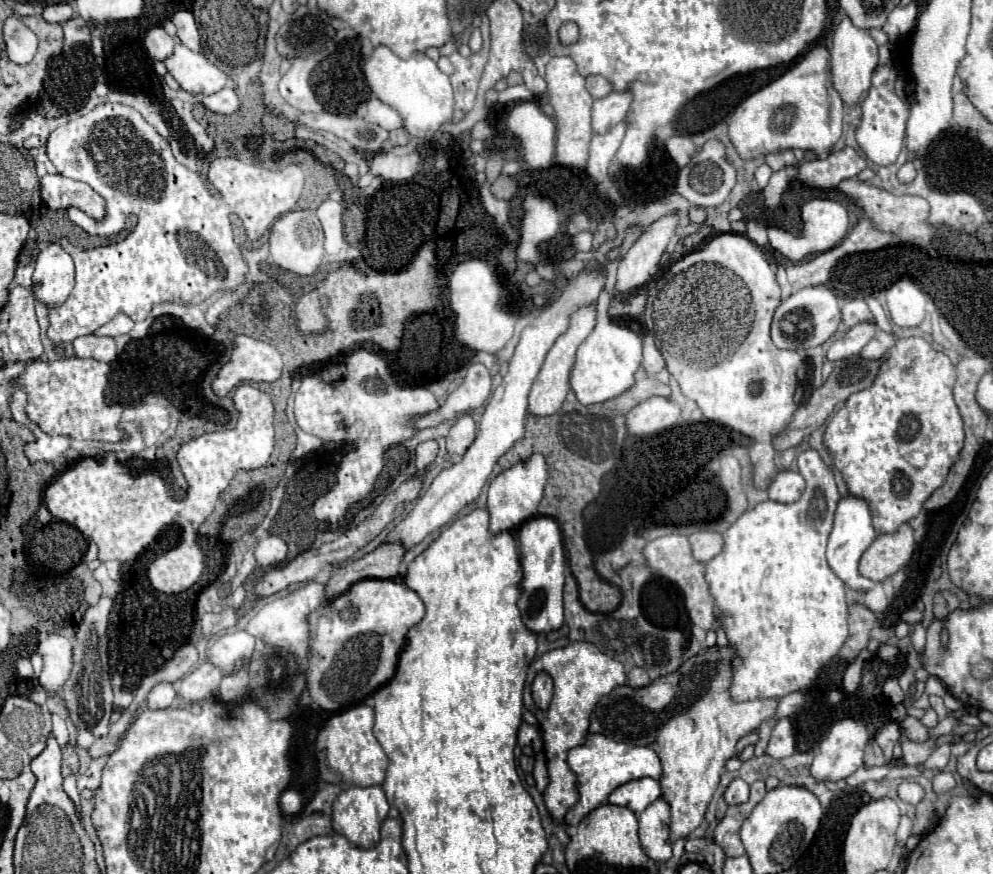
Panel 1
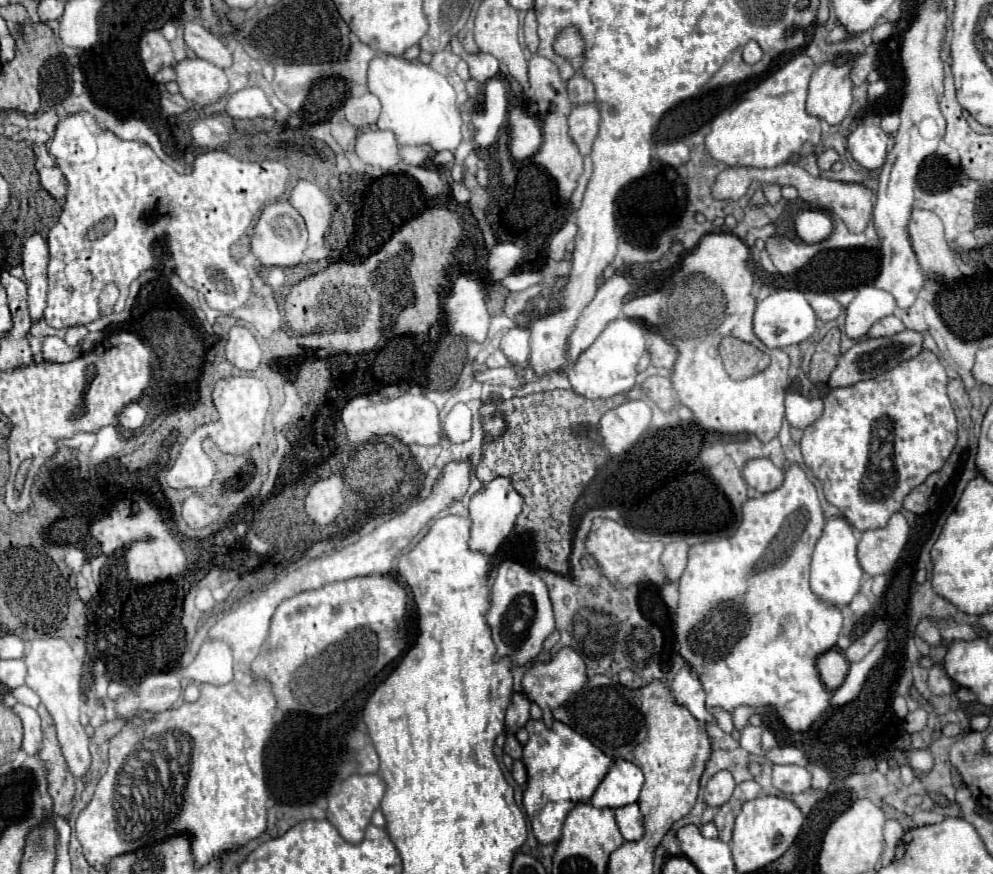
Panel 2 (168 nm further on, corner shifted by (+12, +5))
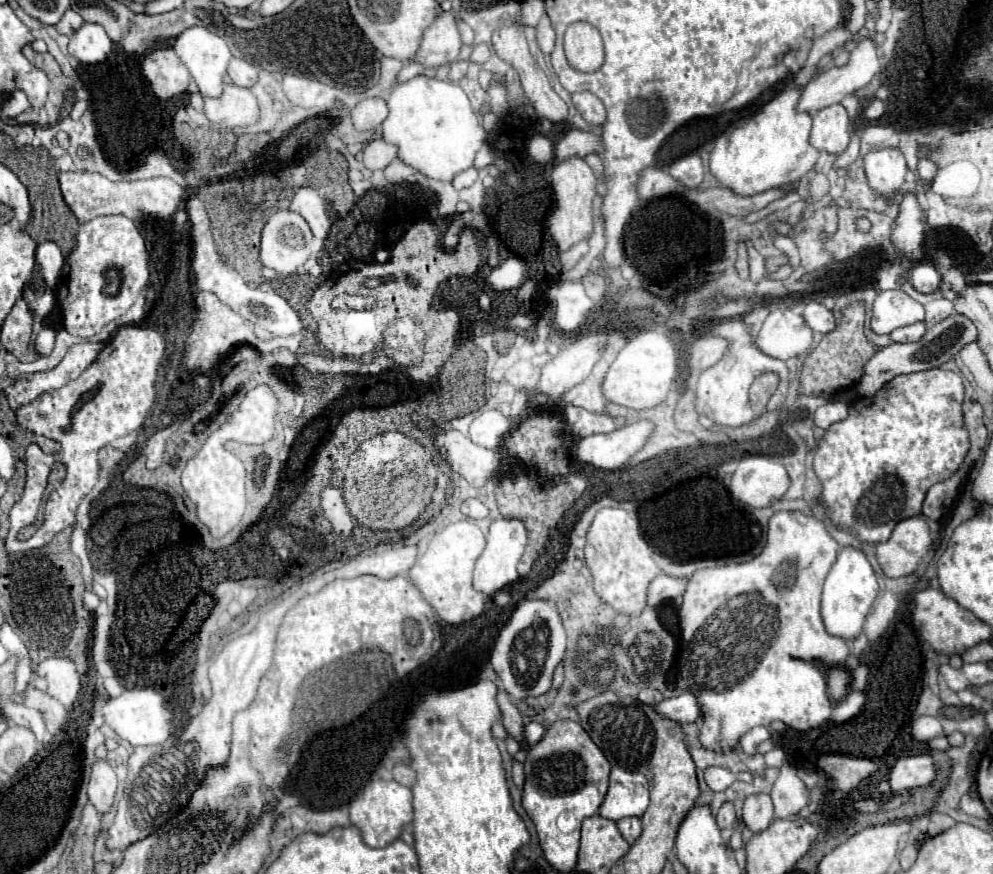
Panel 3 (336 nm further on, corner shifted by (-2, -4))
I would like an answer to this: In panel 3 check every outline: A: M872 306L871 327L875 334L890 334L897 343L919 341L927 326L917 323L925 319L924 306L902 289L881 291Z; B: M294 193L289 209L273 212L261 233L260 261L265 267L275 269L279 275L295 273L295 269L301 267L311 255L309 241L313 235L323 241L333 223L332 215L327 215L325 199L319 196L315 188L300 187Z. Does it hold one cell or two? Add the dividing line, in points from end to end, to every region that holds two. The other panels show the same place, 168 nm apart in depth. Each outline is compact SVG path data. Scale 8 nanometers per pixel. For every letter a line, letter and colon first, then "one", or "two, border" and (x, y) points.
A: two, border (916, 323), (912, 322), (904, 326), (898, 326), (889, 333)
B: two, border (289, 209), (296, 212), (308, 224), (313, 234)

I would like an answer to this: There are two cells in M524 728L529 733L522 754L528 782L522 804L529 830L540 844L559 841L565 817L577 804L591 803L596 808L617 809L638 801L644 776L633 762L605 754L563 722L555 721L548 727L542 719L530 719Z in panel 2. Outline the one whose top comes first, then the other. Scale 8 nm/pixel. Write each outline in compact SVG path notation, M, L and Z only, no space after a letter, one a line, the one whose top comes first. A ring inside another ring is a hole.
M530 719L524 728L529 733L529 741L525 743L522 754L528 774L522 795L523 810L534 838L540 844L556 843L561 838L569 811L577 804L590 803L593 793L617 759L605 754L563 722L555 721L548 727L542 719Z
M617 759L593 793L590 803L596 808L617 809L636 803L643 789L643 771L623 759Z

